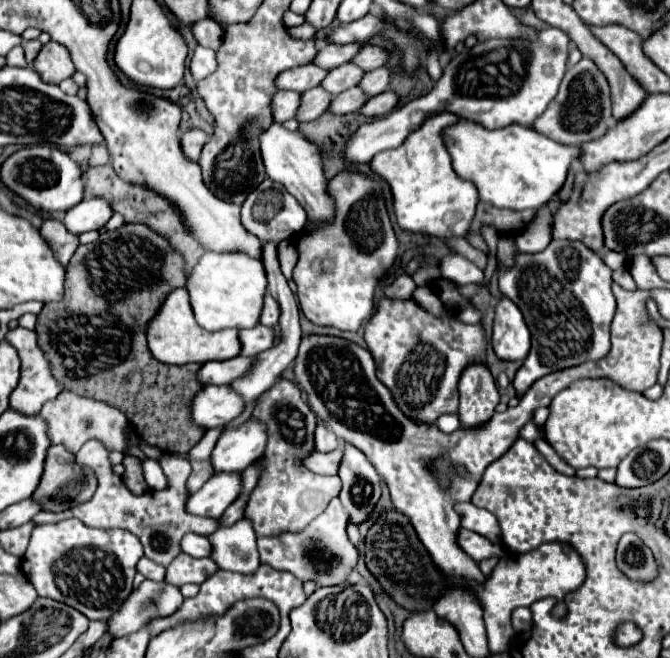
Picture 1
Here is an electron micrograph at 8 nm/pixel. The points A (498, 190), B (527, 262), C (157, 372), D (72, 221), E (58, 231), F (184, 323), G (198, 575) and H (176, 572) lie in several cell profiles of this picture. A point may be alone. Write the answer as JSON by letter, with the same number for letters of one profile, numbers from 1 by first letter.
{"A":1,"B":2,"C":3,"D":4,"E":5,"F":6,"G":7,"H":7}

